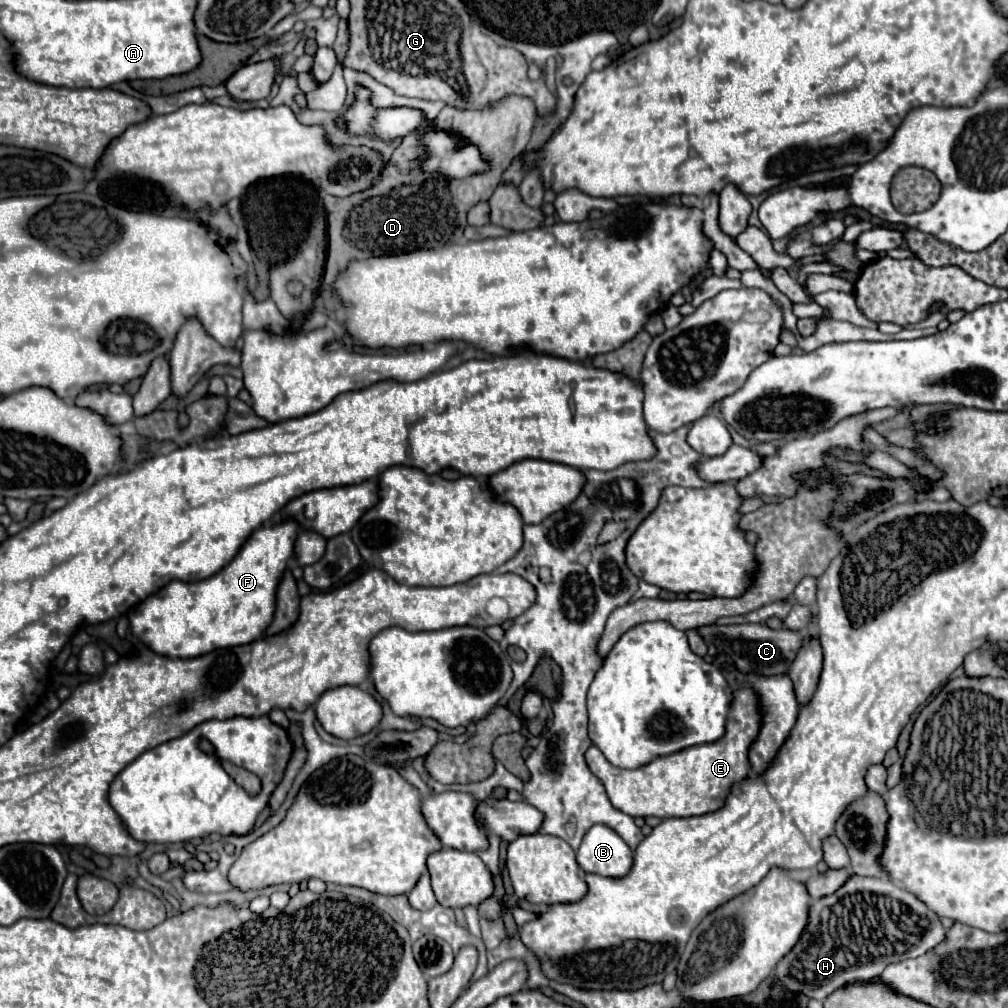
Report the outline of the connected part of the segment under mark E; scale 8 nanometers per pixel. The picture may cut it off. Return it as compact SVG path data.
M740 671L727 673L726 678L734 691L734 703L726 725L726 735L722 739L658 757L656 761L650 761L638 769L614 767L594 745L586 751L588 767L598 779L602 779L616 809L632 817L654 815L668 819L706 815L724 807L730 789L748 777L748 745L752 745L752 741L756 741L756 733L760 733L760 701L756 701L756 693L752 693L750 685L744 685Z

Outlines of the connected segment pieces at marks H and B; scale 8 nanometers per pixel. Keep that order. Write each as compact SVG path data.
M852 875L844 887L840 887L834 895L812 901L810 907L810 923L796 943L796 947L778 963L776 977L784 983L786 989L804 993L810 999L826 999L834 989L840 989L856 979L870 979L890 963L902 959L914 959L936 947L944 941L946 929L940 925L936 913L932 913L914 893L908 893L898 883L880 877L860 877Z
M594 825L586 831L576 851L578 865L586 873L604 877L624 877L632 867L632 851L624 839L606 825Z

